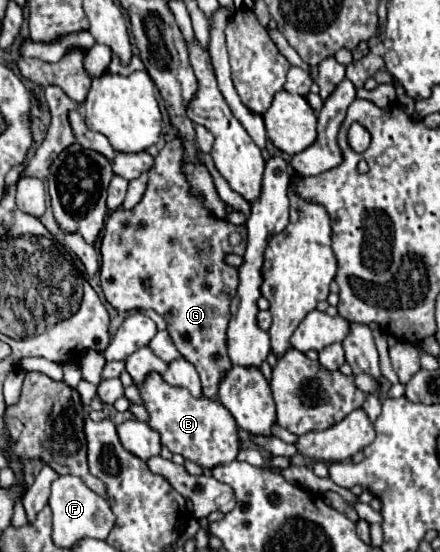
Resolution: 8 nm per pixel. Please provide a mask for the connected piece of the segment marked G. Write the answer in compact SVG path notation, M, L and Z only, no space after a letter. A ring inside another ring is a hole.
M181 139L167 141L165 147L155 157L155 165L149 171L149 185L143 199L129 211L113 211L103 229L101 237L101 289L105 299L117 311L157 311L165 321L169 335L177 351L197 367L201 377L205 397L217 399L219 383L225 373L233 367L227 355L227 323L229 323L229 305L233 293L237 293L237 269L225 263L225 255L235 253L243 255L247 245L245 225L233 225L227 219L217 219L203 205L203 197L191 193L187 175L183 173L183 143Z

